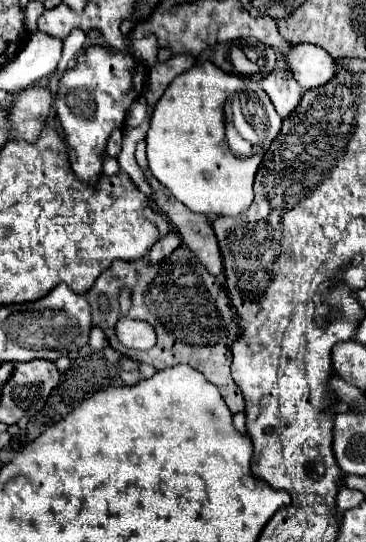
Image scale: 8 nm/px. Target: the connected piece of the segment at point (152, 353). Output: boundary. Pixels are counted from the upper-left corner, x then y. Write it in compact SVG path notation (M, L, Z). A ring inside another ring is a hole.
M184 243L168 257L164 257L160 263L150 263L148 257L136 261L120 261L120 259L114 261L86 293L86 301L90 305L96 303L100 293L108 295L108 301L112 297L112 305L110 305L112 309L108 315L98 311L98 317L92 319L92 327L98 325L106 333L112 349L120 351L130 359L150 363L156 371L178 363L188 363L198 371L202 369L208 381L212 381L220 389L230 411L232 413L244 411L244 397L230 377L230 365L232 365L230 345L240 335L236 317L232 313L232 307L228 305L228 295L224 293L222 285L216 281L212 273L208 273L208 269L198 261L198 257ZM122 285L128 285L132 291L134 307L130 311L130 317L148 321L156 329L158 343L148 351L126 349L114 335L114 327L120 317L118 293Z

